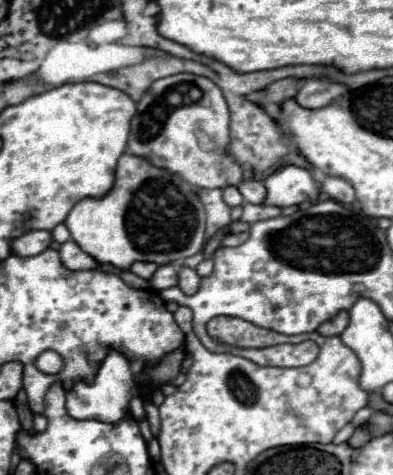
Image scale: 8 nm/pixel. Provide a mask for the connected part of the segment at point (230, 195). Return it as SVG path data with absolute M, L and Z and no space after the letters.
M237 186L223 188L223 200L225 200L227 206L241 206L243 204L243 196L241 196Z

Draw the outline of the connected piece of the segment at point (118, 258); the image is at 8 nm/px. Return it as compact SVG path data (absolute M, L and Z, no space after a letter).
M127 152L117 162L113 188L101 198L79 200L65 218L65 226L83 252L119 270L129 270L137 260L155 264L181 260L201 252L205 244L205 210L195 186Z

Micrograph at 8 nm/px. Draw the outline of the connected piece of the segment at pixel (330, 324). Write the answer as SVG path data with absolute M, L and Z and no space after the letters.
M339 310L331 320L323 322L317 328L317 332L319 334L341 334L345 330L345 326L347 326L347 318L349 318L349 314L345 310Z

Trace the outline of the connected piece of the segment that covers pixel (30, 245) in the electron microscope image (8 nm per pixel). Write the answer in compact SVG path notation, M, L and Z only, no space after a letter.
M31 230L25 232L19 238L11 240L11 254L19 254L19 256L31 256L31 254L39 254L45 248L49 248L51 242L51 232L47 230Z

